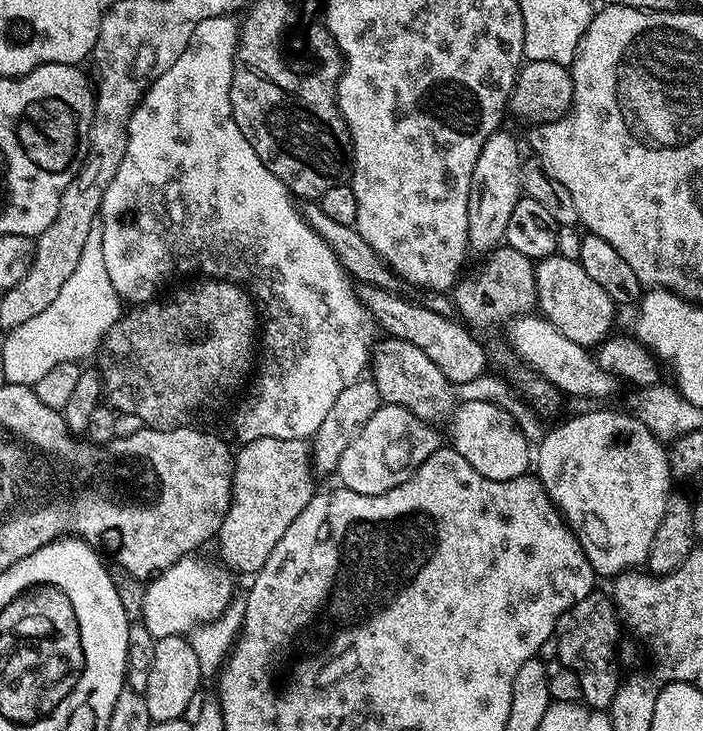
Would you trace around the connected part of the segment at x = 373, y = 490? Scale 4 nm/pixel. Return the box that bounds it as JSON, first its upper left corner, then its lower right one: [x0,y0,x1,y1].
[336,404,441,494]

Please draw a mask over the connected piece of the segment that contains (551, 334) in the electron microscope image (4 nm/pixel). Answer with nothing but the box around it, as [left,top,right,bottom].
[506,316,618,400]

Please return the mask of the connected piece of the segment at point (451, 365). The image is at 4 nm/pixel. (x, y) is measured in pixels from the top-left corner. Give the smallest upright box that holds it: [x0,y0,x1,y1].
[358,283,489,385]

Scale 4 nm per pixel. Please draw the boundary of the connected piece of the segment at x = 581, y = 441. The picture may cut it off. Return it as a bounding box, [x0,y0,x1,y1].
[534,410,674,578]

